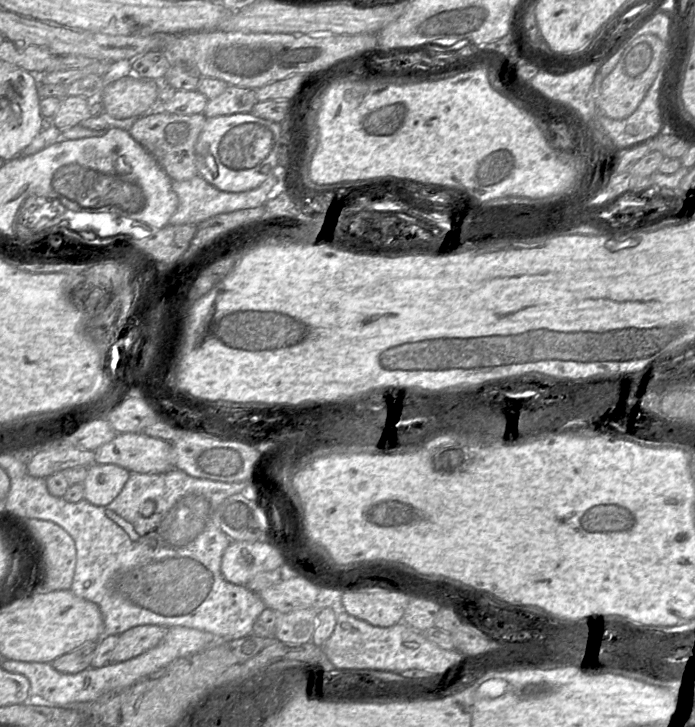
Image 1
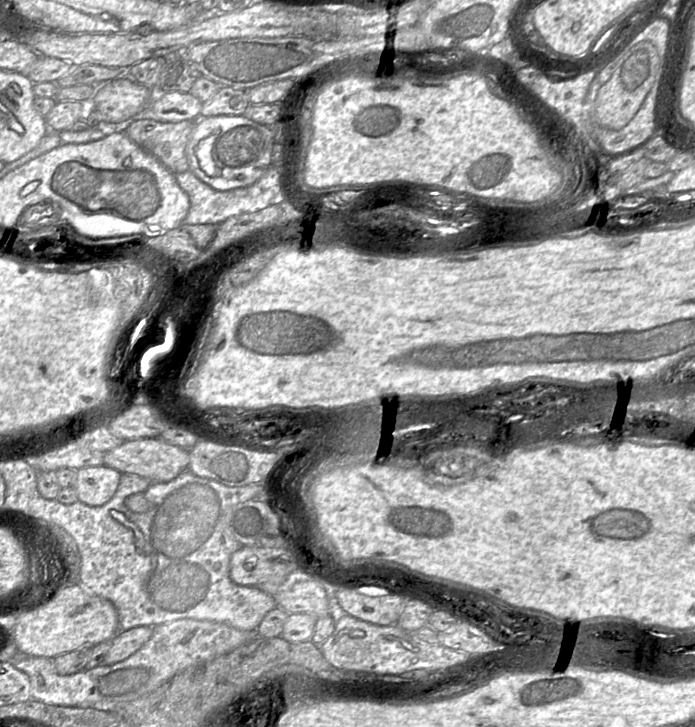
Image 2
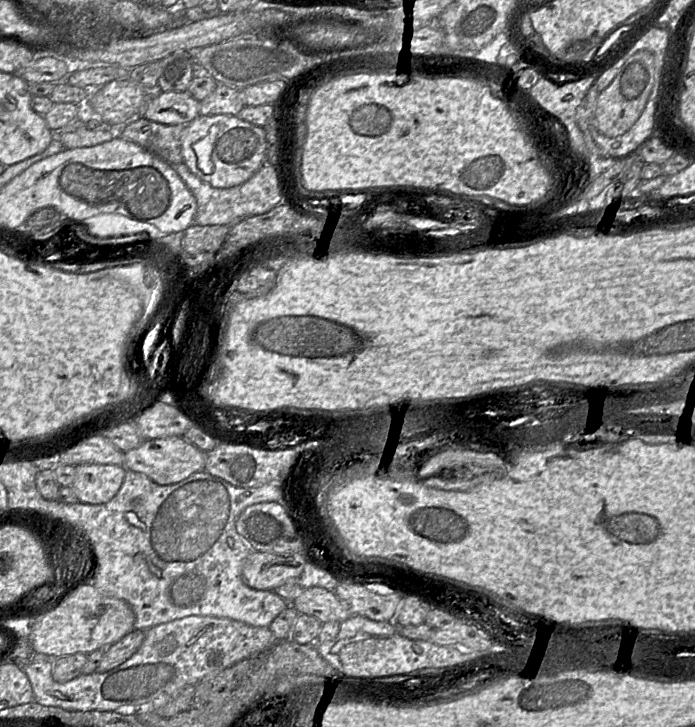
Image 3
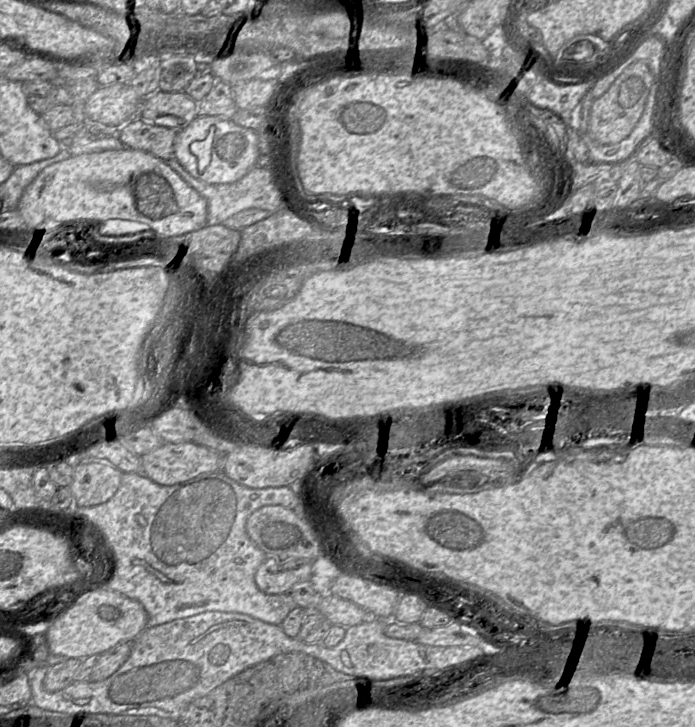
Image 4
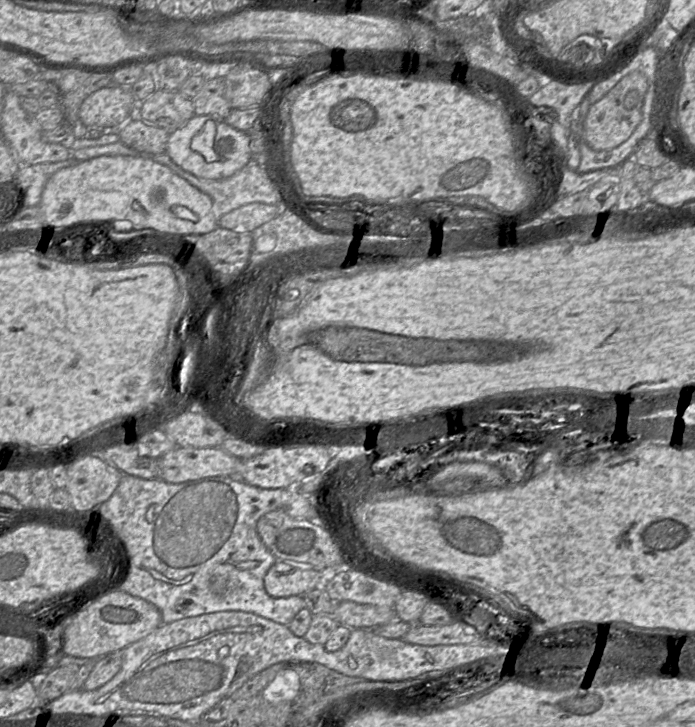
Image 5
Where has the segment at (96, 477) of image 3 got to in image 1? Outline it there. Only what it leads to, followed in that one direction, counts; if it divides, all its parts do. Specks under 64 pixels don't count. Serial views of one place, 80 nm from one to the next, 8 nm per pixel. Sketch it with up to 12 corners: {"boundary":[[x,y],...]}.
{"boundary":[[114,464],[92,465],[84,499],[111,503],[130,472]]}

